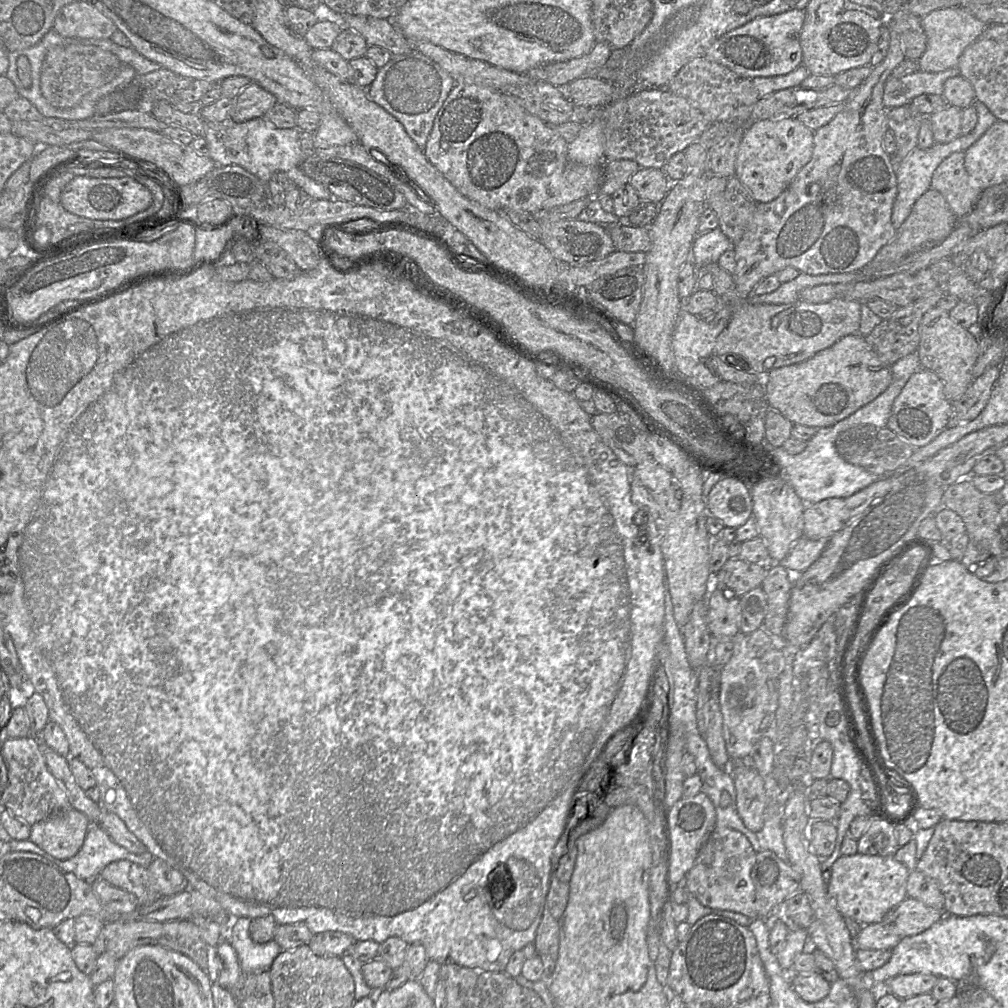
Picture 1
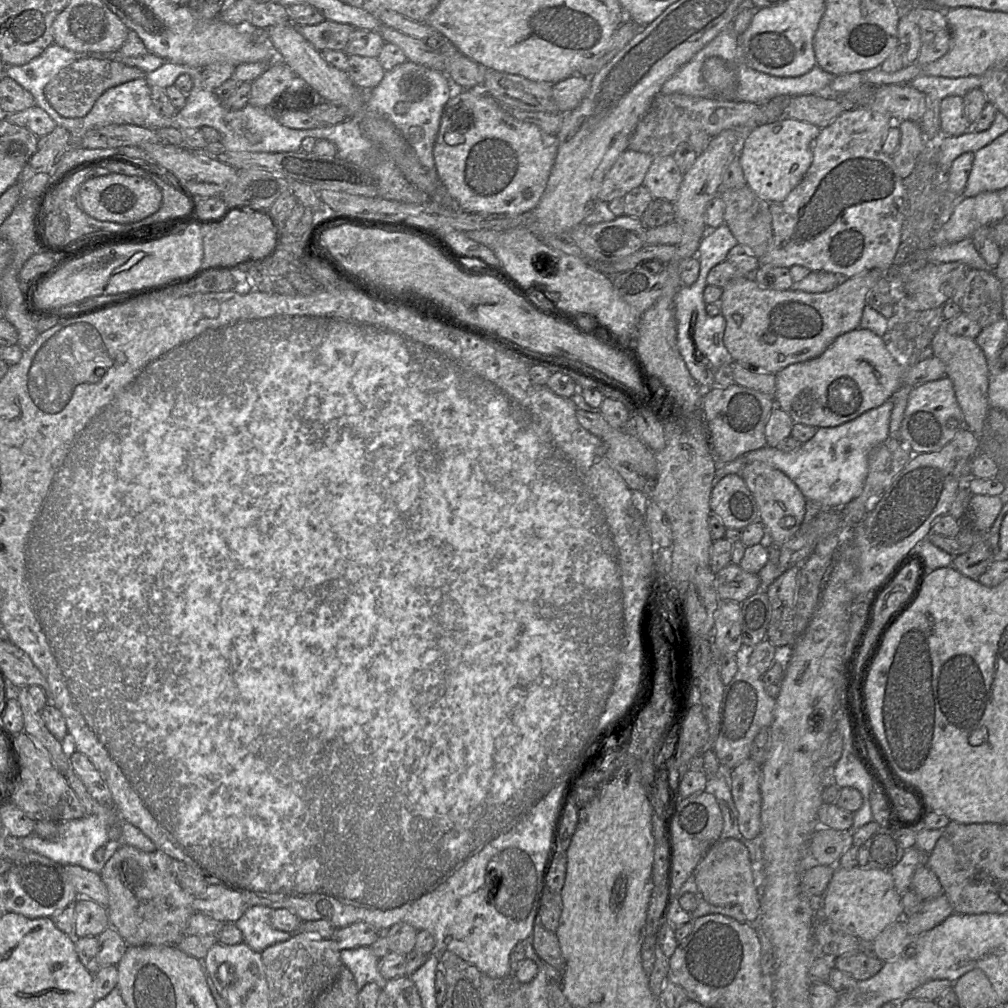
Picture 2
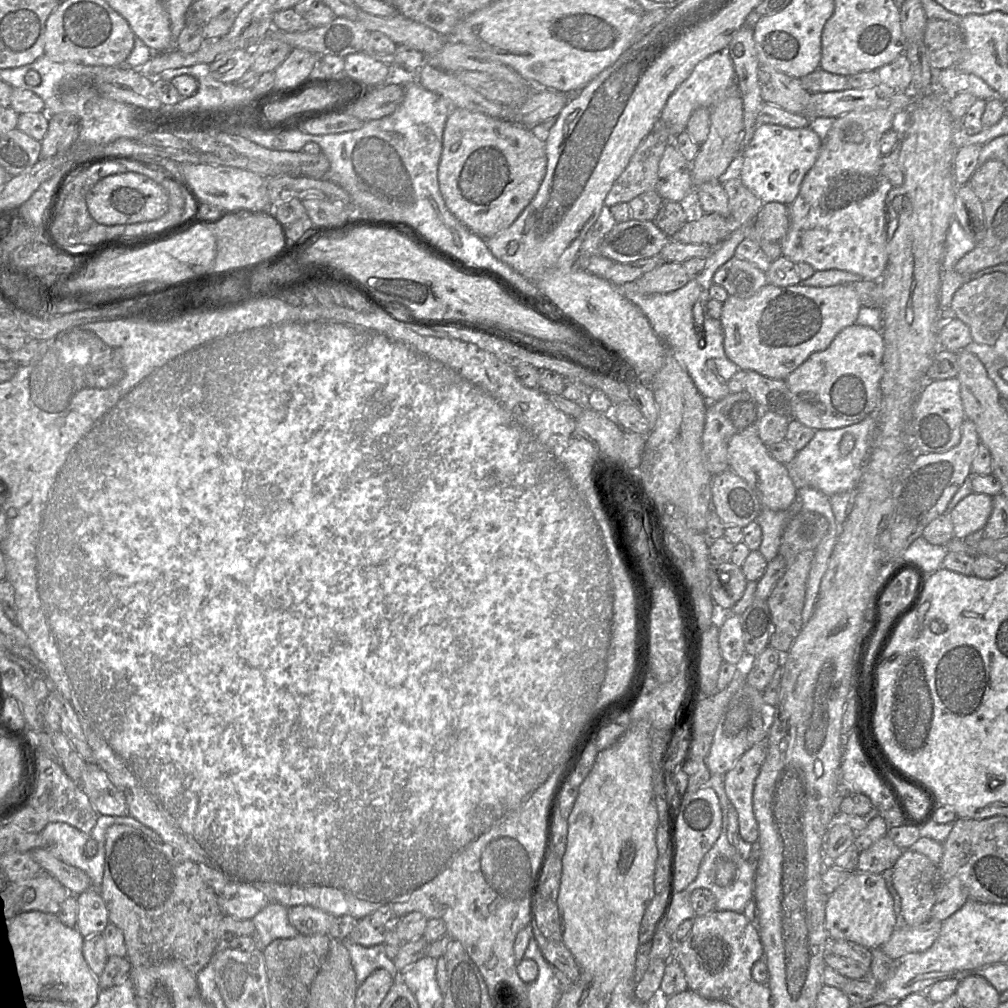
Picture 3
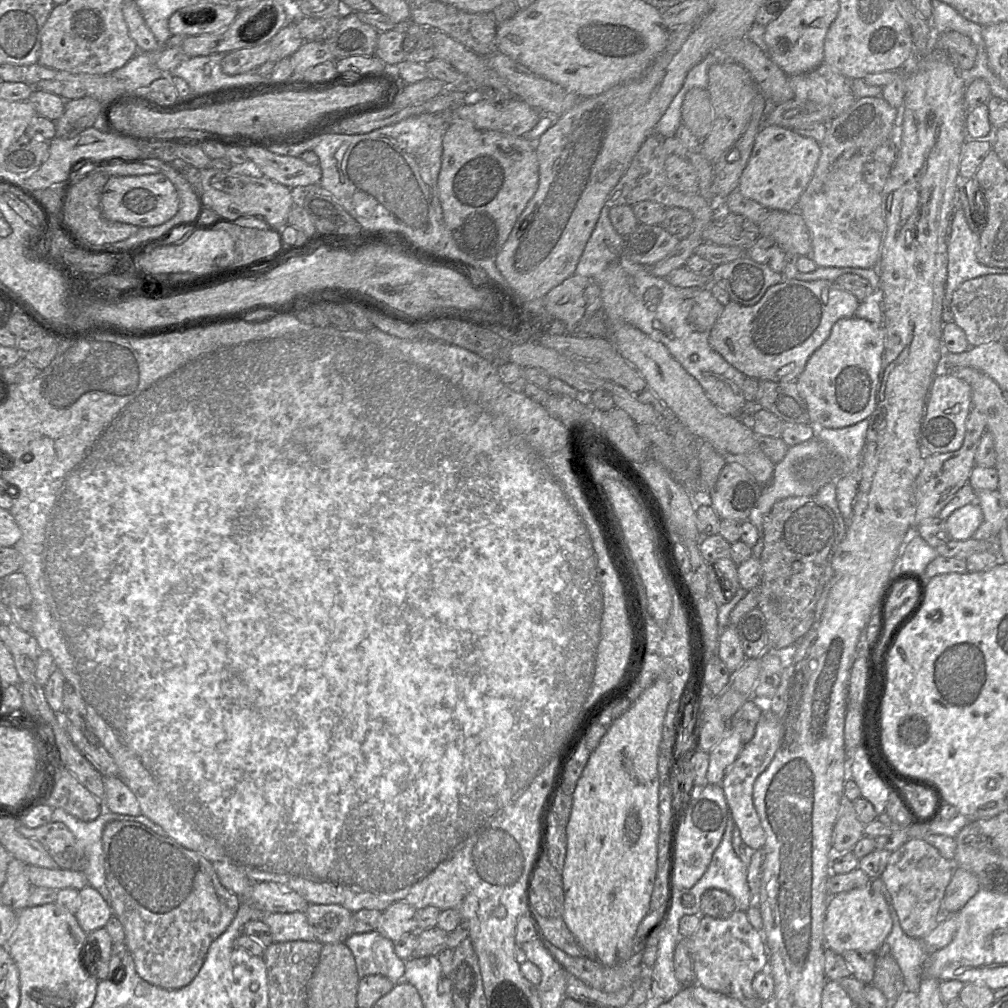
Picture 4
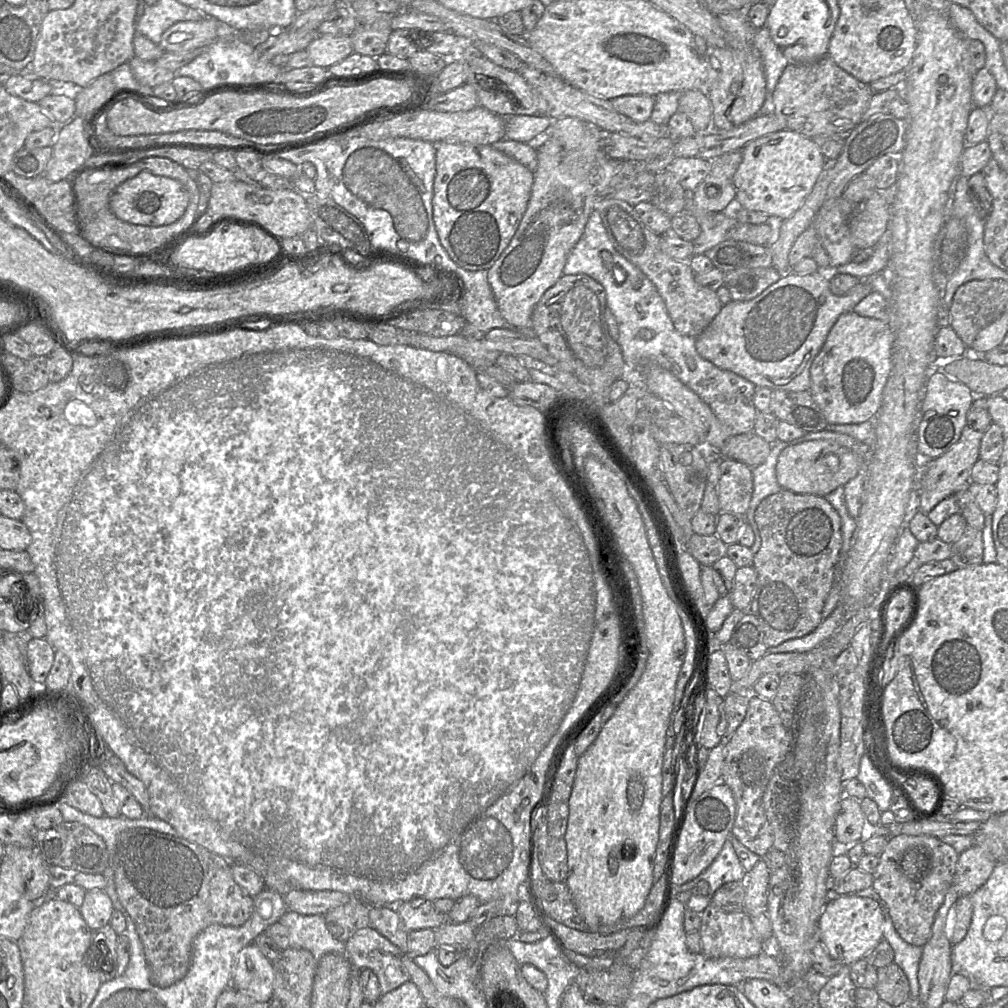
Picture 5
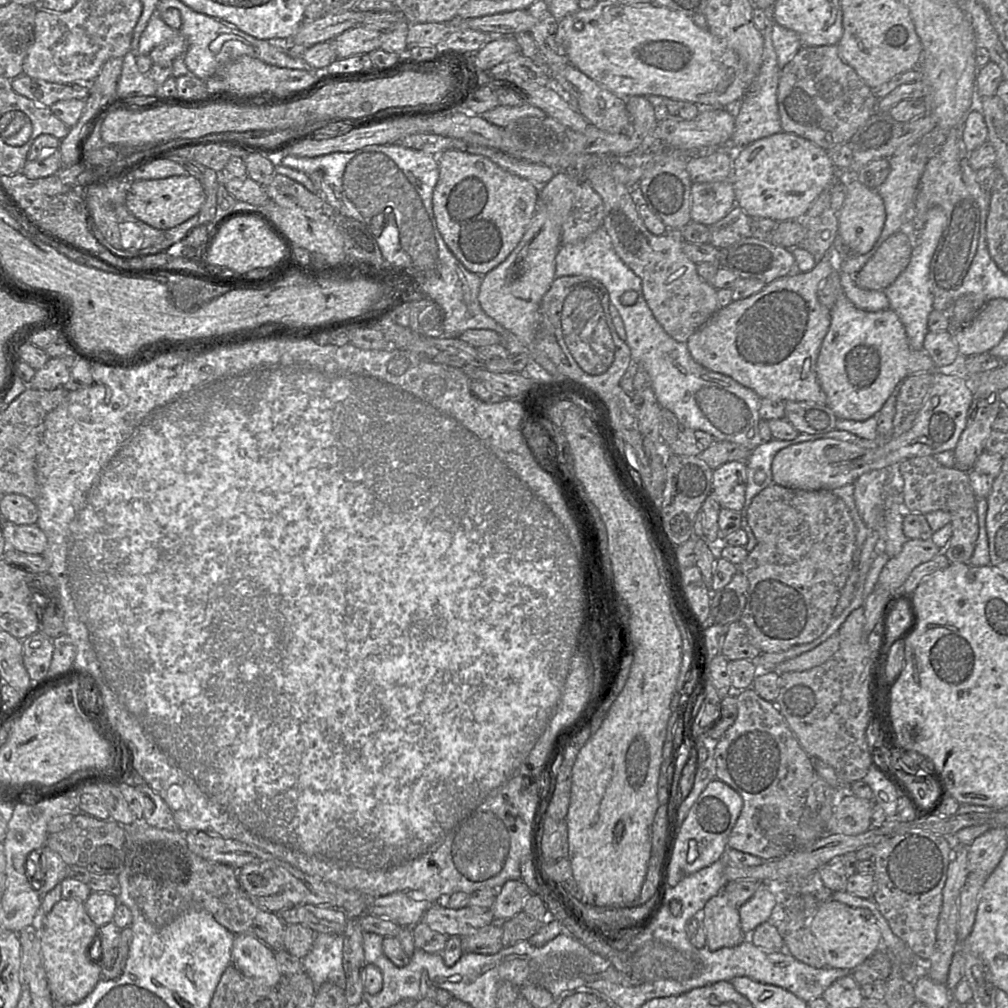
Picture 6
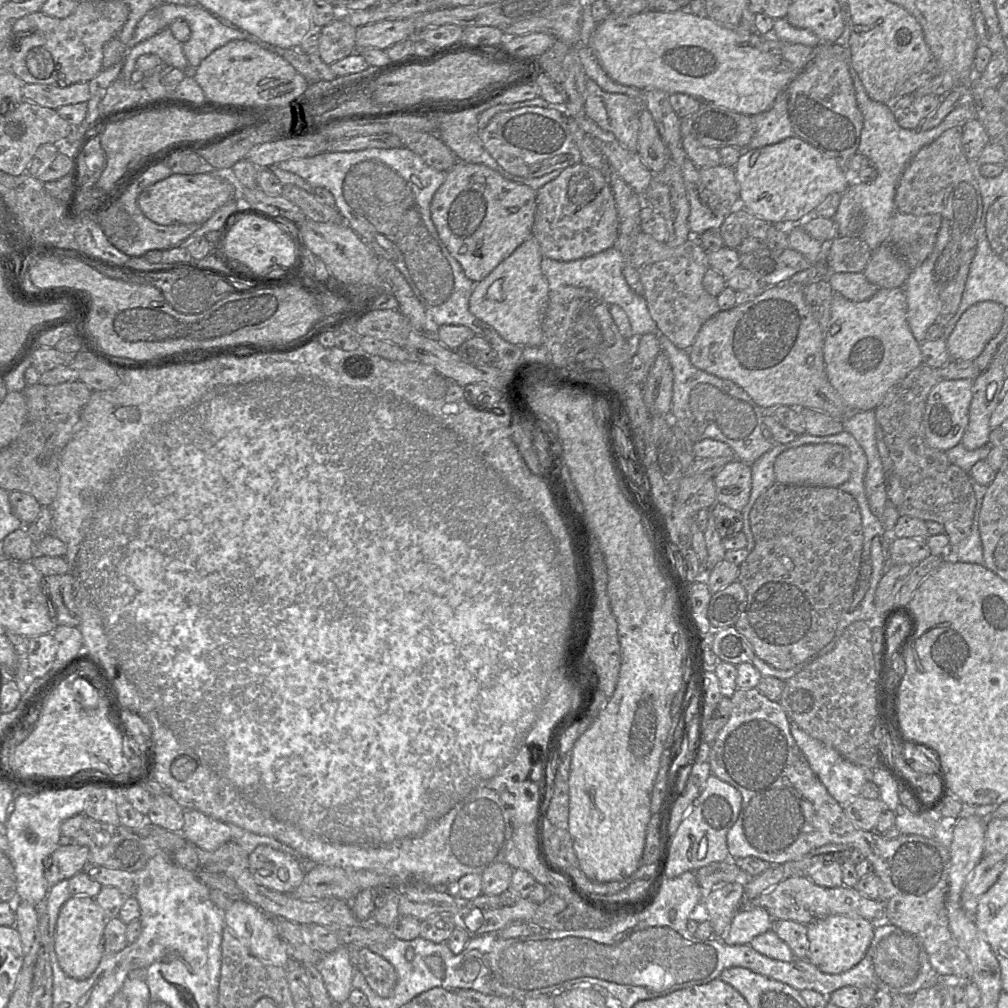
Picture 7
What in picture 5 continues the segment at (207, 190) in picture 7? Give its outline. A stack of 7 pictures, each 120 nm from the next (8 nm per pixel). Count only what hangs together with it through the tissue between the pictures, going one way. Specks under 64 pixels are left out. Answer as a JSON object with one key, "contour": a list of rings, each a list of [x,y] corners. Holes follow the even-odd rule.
{"contour":[[[144,170],[113,190],[109,206],[115,216],[123,221],[156,227],[171,224],[180,219],[187,209],[189,200],[189,192],[178,180]]]}

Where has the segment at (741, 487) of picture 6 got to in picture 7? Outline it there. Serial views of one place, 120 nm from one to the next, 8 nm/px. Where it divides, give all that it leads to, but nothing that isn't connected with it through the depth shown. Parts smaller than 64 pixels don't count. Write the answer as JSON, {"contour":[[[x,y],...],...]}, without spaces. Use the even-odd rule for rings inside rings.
{"contour":[[[731,459],[713,479],[716,501],[733,510],[742,511],[748,503],[752,488],[751,465]]]}

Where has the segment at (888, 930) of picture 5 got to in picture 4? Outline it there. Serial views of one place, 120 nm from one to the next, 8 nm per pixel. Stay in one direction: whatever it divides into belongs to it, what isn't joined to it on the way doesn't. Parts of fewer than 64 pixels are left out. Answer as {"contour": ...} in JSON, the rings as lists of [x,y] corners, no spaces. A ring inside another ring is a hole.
{"contour":[[[881,877],[872,879],[871,886],[879,891],[887,903],[892,918],[892,929],[885,942],[890,947],[890,955],[898,963],[905,982],[905,990],[918,993],[922,979],[922,965],[927,955],[922,939],[907,936],[901,928],[892,898]]]}

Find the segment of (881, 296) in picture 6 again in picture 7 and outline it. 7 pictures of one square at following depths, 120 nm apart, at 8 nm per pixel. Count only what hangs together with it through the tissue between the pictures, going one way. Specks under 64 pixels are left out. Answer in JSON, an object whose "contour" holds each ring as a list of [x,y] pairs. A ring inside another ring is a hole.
{"contour":[[[831,272],[828,281],[834,293],[853,302],[868,300],[879,289],[866,279],[863,272]]]}

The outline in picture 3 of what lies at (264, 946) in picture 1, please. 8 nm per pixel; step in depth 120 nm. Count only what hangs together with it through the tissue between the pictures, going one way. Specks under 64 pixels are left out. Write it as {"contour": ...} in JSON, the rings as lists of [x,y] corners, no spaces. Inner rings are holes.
{"contour":[[[269,902],[251,920],[255,926],[252,936],[255,948],[261,951],[275,939],[289,939],[299,935],[288,920],[288,908],[276,902]]]}

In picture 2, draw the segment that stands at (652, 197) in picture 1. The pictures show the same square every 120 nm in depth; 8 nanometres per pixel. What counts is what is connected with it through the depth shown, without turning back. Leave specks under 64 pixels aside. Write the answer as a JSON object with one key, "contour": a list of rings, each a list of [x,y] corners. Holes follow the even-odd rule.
{"contour":[[[672,155],[654,158],[643,181],[652,197],[674,203],[683,179]]]}

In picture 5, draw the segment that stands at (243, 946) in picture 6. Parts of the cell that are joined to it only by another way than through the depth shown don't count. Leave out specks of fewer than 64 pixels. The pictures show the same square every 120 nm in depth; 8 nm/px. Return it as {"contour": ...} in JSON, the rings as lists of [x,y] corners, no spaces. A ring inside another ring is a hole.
{"contour":[[[253,943],[245,946],[236,959],[230,986],[258,1002],[269,1003],[273,980],[273,963]]]}

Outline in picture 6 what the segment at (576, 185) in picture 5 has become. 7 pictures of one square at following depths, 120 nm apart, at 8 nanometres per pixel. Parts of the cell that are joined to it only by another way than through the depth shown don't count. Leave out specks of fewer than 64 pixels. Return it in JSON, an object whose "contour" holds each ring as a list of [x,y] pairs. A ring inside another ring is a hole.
{"contour":[[[538,192],[538,207],[527,227],[522,239],[509,256],[482,278],[478,299],[485,313],[497,323],[515,334],[524,345],[531,345],[540,323],[540,306],[545,293],[556,279],[555,258],[561,246],[561,226],[540,205]]]}

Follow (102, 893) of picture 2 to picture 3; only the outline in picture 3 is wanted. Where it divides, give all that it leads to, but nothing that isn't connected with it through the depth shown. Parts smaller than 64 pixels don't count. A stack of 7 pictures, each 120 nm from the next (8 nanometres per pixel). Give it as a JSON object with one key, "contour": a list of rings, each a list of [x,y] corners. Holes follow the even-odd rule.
{"contour":[[[36,848],[31,851],[31,855],[41,868],[55,877],[71,895],[78,895],[92,888],[91,880],[83,870],[65,863],[50,851]]]}

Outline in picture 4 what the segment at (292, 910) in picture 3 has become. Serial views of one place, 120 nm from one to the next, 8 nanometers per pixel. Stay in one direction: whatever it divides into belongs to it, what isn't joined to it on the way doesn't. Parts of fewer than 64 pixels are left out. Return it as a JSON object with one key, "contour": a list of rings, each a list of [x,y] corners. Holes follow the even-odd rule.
{"contour":[[[310,904],[304,913],[316,941],[322,944],[344,943],[352,934],[353,913],[340,905]]]}

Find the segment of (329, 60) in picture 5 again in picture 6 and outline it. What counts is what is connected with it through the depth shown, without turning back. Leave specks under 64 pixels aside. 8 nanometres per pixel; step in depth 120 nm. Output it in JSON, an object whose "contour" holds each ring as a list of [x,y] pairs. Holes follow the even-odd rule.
{"contour":[[[353,27],[336,36],[333,40],[338,58],[369,54],[380,49],[382,32],[365,27]]]}

